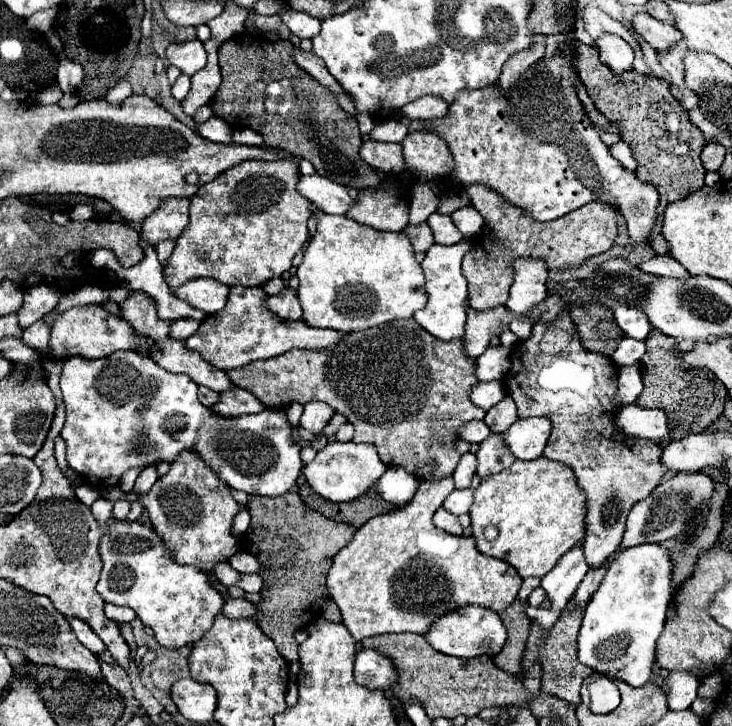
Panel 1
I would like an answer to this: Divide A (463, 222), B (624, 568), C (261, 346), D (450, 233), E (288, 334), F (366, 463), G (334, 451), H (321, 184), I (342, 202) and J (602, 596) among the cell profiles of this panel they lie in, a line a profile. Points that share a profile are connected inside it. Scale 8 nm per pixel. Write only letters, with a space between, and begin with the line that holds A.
A
B J
C E
D
F G
H I

